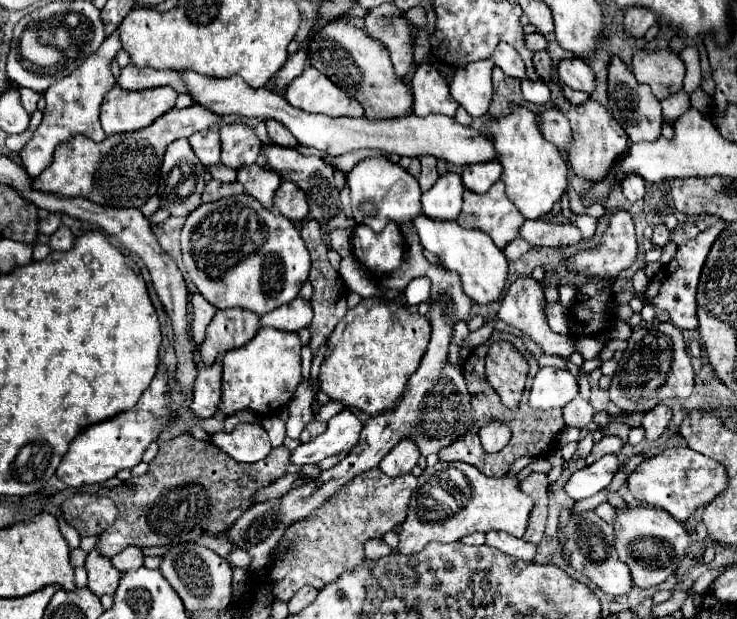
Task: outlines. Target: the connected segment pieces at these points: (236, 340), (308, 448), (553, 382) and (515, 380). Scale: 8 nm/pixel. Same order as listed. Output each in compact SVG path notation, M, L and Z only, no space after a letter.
M239 308L219 310L207 326L207 338L199 346L205 366L211 366L217 356L245 346L259 330L259 318L253 312Z
M347 408L335 414L327 422L327 430L307 444L299 444L297 450L291 452L293 464L319 464L321 460L351 452L353 446L359 442L359 434L363 430L363 422Z
M541 368L533 378L529 406L533 410L563 408L579 392L579 384L569 370Z
M495 342L487 354L485 374L501 400L509 408L515 408L521 400L527 376L527 362L521 352L509 342Z

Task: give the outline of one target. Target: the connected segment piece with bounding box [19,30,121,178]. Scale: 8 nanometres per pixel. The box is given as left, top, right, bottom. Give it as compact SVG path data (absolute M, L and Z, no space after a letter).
M115 30L101 44L101 48L95 56L89 56L89 60L85 60L77 70L73 70L69 76L57 80L55 84L51 84L45 90L47 106L43 110L43 120L41 120L39 128L33 132L31 140L19 152L21 164L31 178L39 176L51 164L57 144L67 142L77 134L83 134L85 138L91 138L95 142L101 142L107 138L99 124L99 106L101 106L103 96L113 88L113 84L111 84L113 74L109 70L109 62L115 58L115 54L119 50L121 50L121 38L119 38L119 30Z

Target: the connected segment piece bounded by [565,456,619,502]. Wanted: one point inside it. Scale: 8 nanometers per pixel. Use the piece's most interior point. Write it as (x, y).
(589, 480)

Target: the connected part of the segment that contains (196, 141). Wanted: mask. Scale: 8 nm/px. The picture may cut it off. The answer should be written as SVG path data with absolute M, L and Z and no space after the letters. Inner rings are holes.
M197 132L195 136L189 136L189 144L195 152L195 156L201 160L203 166L219 164L219 154L221 154L221 142L219 142L219 132Z

